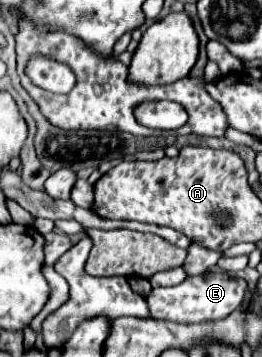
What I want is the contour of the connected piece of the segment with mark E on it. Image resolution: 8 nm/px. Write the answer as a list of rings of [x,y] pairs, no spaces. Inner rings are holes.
[[[224,271],[204,273],[186,277],[182,283],[172,287],[156,287],[146,297],[150,315],[154,319],[166,319],[174,323],[204,323],[204,321],[218,321],[228,317],[232,311],[238,309],[246,291],[246,281],[240,277],[232,277]]]

